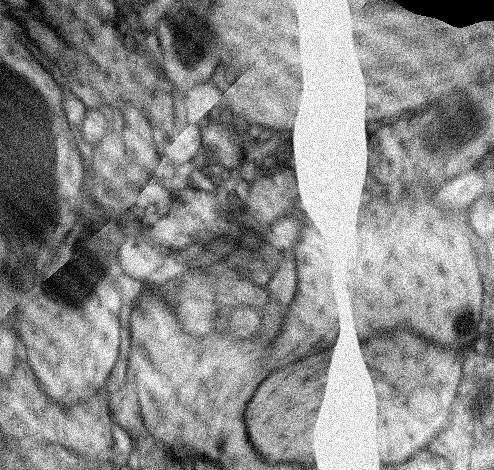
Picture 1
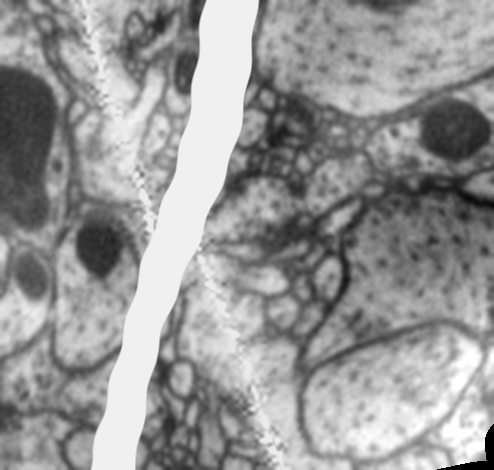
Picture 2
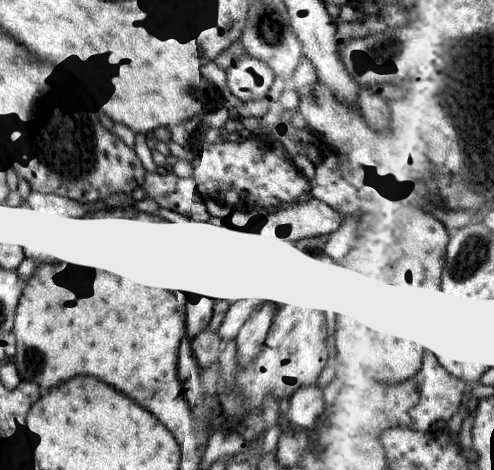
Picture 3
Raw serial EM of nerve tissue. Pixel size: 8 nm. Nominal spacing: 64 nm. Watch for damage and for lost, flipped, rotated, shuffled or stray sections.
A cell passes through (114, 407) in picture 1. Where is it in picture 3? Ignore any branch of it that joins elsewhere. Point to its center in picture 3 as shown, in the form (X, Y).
(306, 411)

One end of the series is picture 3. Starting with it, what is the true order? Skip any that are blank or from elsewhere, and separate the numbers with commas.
3, 2, 1

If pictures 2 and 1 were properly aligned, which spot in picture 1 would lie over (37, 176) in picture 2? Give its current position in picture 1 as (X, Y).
(47, 180)

